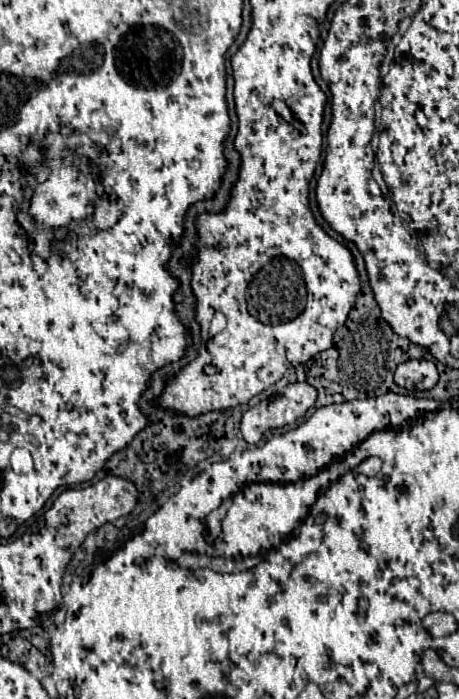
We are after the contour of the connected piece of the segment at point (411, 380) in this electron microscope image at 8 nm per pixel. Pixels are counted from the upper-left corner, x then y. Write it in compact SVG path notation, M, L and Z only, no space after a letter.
M408 360L402 362L394 372L394 382L408 392L426 392L436 386L438 370L434 362L428 360Z

